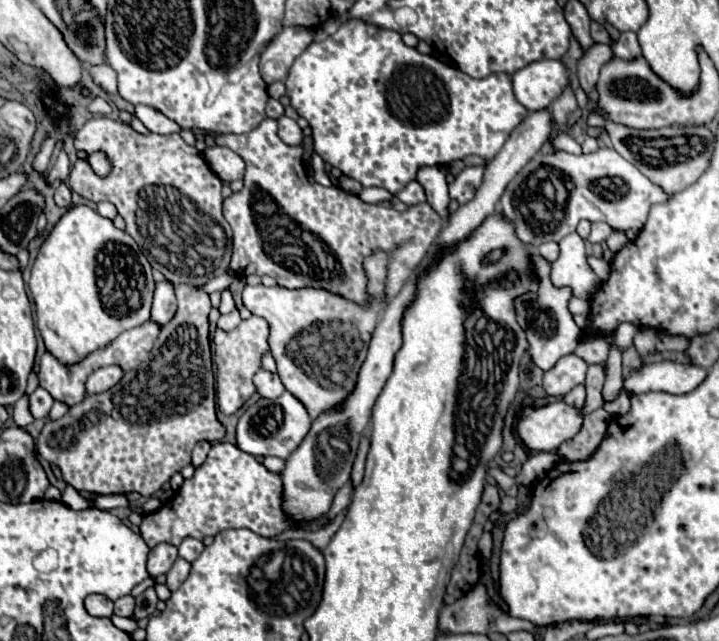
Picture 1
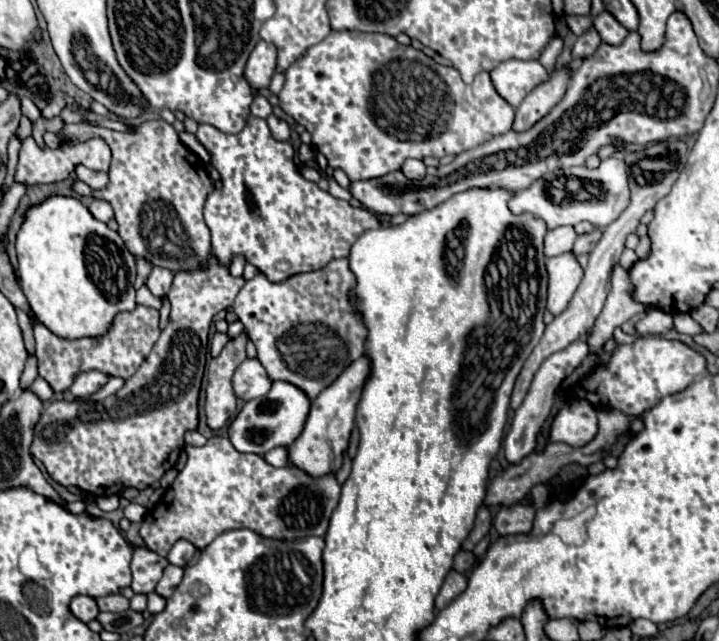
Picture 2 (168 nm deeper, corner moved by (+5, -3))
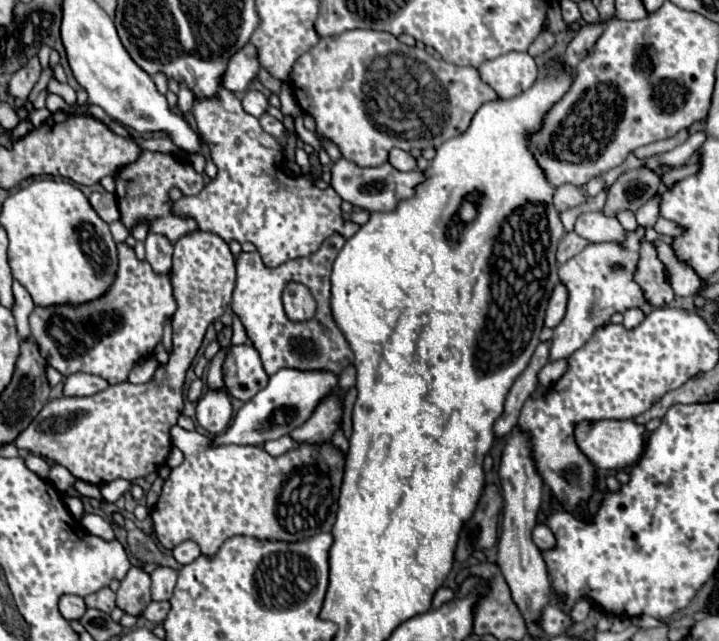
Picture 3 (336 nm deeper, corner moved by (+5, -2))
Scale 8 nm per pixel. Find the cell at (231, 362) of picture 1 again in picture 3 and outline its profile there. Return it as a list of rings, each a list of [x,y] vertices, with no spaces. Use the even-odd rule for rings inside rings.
[[[206,390],[206,394],[196,404],[198,424],[204,430],[208,430],[212,436],[216,436],[226,430],[230,418],[232,418],[232,404],[228,394]]]

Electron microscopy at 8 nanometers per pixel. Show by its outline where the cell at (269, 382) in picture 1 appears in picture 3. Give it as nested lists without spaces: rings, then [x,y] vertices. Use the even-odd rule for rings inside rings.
[[[252,344],[230,346],[222,364],[222,376],[228,394],[242,402],[254,398],[268,382],[268,374],[262,368],[260,354]]]

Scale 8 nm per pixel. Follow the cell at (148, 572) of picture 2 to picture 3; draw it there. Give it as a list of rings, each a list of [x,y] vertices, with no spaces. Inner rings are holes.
[[[132,566],[116,592],[116,606],[124,614],[140,616],[150,602],[150,576],[138,566]]]

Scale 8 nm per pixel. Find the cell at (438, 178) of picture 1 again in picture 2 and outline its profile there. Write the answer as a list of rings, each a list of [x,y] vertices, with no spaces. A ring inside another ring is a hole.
[[[406,159],[402,165],[402,173],[412,181],[422,181],[426,177],[426,165],[420,159]]]

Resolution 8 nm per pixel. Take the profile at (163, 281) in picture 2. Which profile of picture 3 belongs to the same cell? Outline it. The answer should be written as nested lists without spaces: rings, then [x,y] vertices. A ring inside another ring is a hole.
[[[148,232],[146,240],[146,260],[158,274],[168,274],[170,272],[170,262],[172,262],[172,244],[166,236]]]

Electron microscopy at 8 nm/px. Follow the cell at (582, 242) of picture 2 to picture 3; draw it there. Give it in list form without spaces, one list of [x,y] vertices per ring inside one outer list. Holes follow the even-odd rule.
[[[568,232],[564,234],[564,238],[558,244],[558,262],[566,262],[570,260],[574,254],[578,254],[578,250],[584,250],[584,246],[588,244],[588,240],[580,238],[576,232]]]

